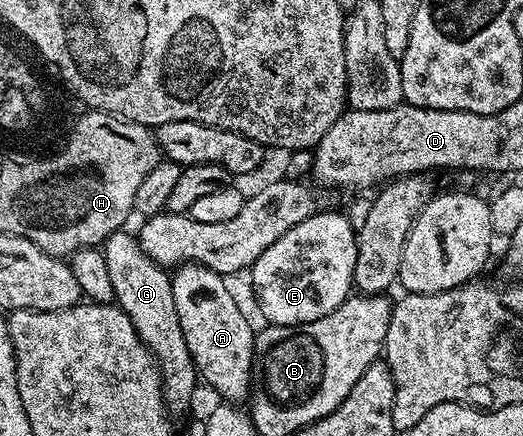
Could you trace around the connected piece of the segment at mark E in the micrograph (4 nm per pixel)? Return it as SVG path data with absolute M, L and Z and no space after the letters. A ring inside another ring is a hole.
M310 213L268 246L252 264L253 290L262 316L277 326L300 328L335 312L354 289L356 259L357 231L349 223L348 213Z

